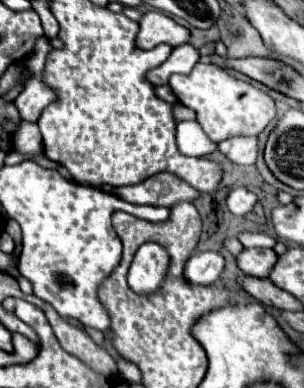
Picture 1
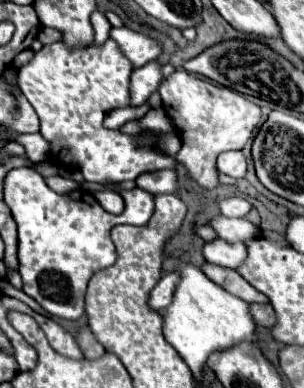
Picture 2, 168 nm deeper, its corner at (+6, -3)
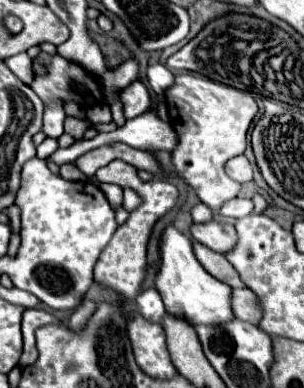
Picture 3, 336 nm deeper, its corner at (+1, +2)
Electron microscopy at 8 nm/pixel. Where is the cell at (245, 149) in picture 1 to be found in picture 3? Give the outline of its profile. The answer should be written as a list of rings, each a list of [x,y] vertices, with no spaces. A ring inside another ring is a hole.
[[[245,155],[229,159],[227,165],[225,165],[225,169],[227,169],[227,175],[231,179],[235,179],[237,183],[249,183],[253,179],[253,171],[251,171],[251,165],[249,165],[249,161],[247,161]]]

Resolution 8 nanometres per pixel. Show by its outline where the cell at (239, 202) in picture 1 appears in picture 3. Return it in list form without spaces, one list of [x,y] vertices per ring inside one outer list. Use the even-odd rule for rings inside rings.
[[[235,197],[235,199],[227,201],[225,205],[221,205],[221,209],[219,209],[219,215],[233,217],[233,219],[245,217],[249,213],[253,213],[253,201],[245,199],[245,197]]]

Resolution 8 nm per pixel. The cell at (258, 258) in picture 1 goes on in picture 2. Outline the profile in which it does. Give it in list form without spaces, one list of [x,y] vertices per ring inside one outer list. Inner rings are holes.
[[[214,240],[214,242],[208,242],[204,246],[204,256],[210,264],[216,264],[216,266],[224,266],[224,268],[240,268],[244,264],[244,258],[248,256],[248,250],[242,242],[236,242],[236,244],[230,244],[230,242],[224,242],[224,240]]]

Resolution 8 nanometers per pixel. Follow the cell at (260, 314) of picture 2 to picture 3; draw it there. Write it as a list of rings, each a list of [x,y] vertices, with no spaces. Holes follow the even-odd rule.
[[[233,289],[231,293],[231,309],[235,319],[247,321],[247,323],[255,323],[261,319],[261,309],[259,303],[255,301],[257,297],[249,291],[249,289]]]

